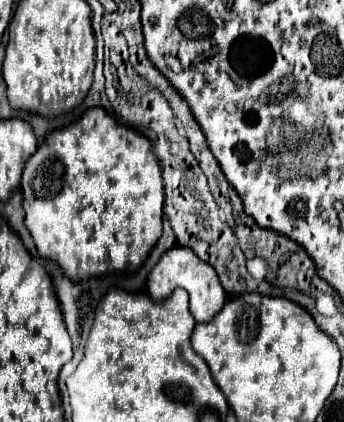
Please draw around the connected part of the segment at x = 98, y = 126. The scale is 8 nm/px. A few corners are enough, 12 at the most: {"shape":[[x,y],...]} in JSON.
{"shape":[[101,107],[23,169],[71,281],[139,269],[163,221],[151,141]]}

